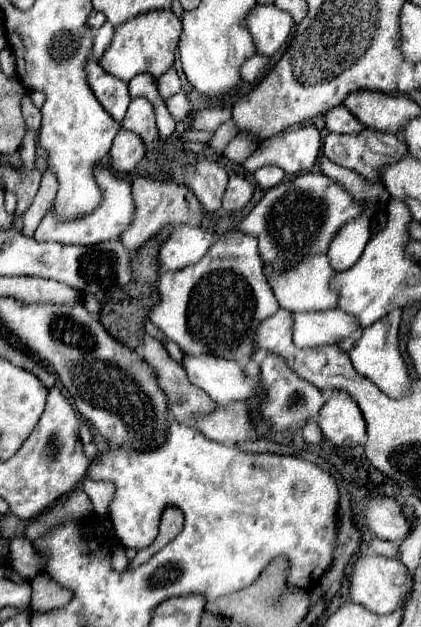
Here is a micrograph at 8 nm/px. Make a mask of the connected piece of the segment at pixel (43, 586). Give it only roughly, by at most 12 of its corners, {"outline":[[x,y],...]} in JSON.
{"outline":[[47,573],[33,581],[33,609],[59,609],[71,593]]}

